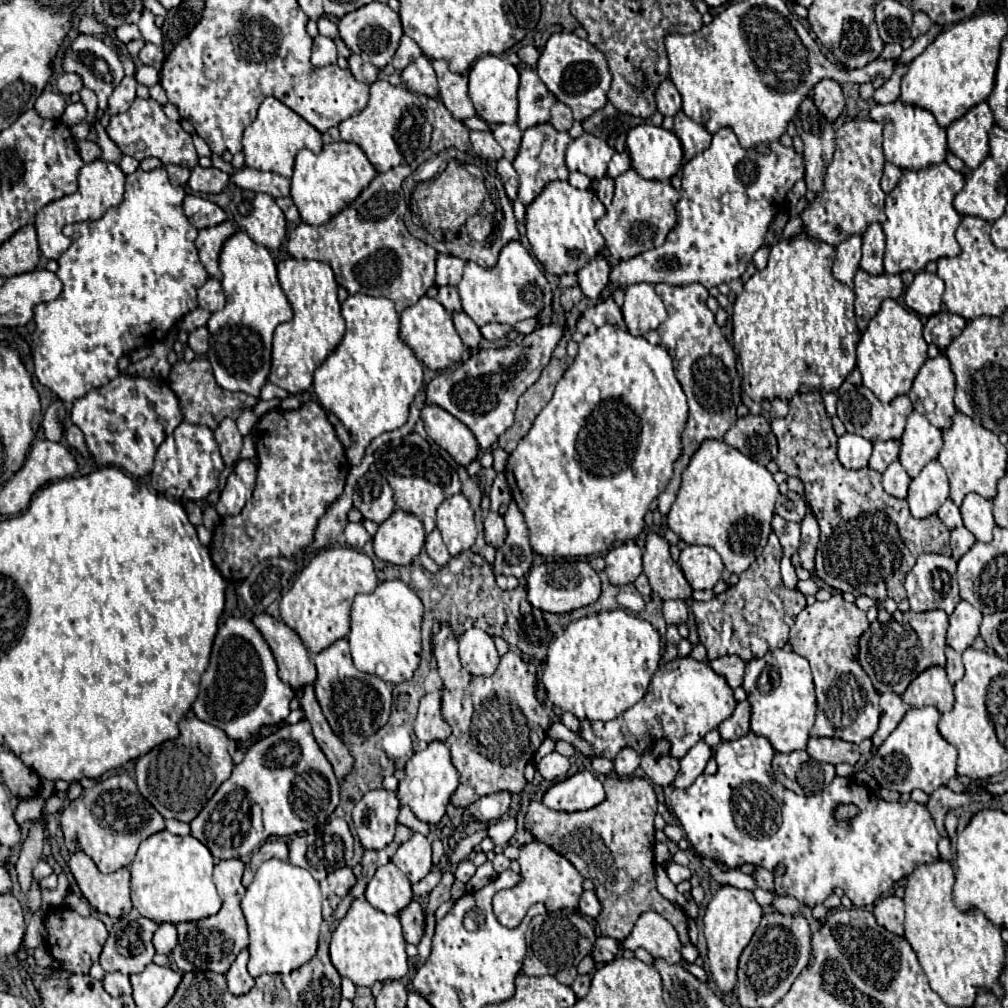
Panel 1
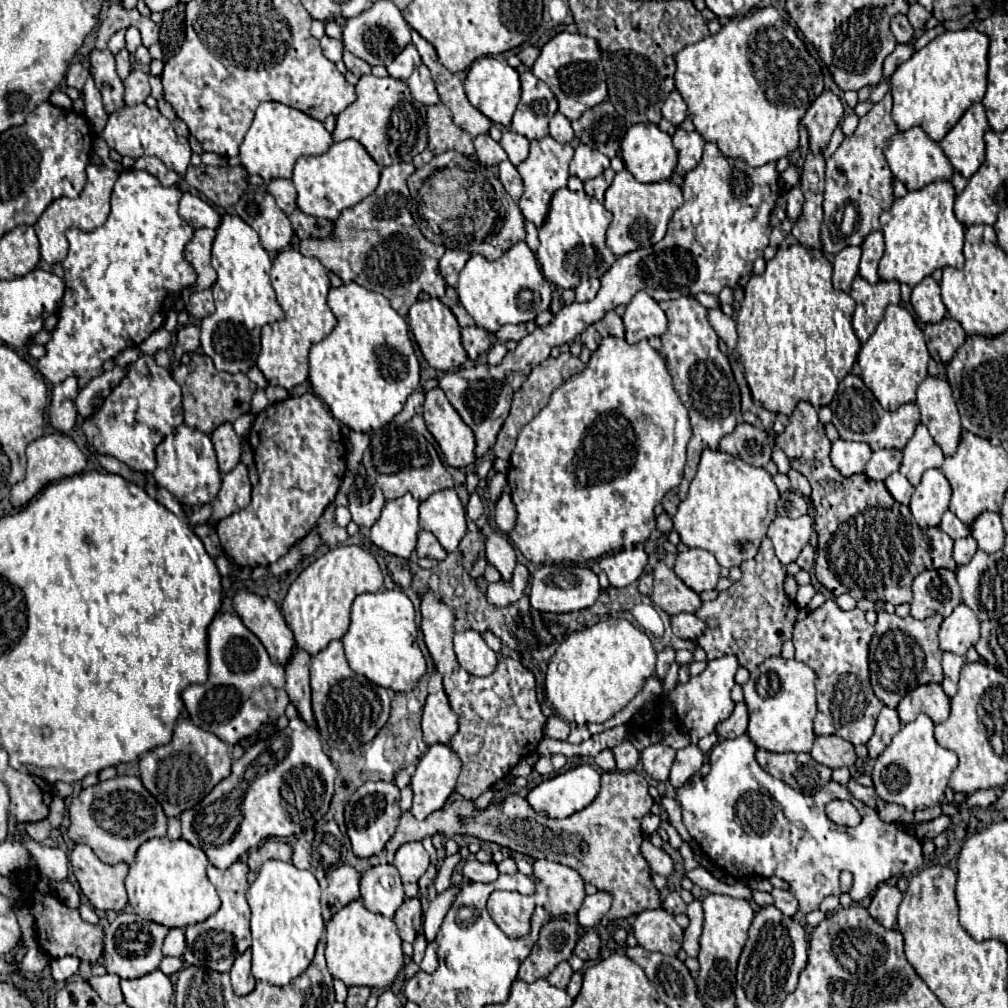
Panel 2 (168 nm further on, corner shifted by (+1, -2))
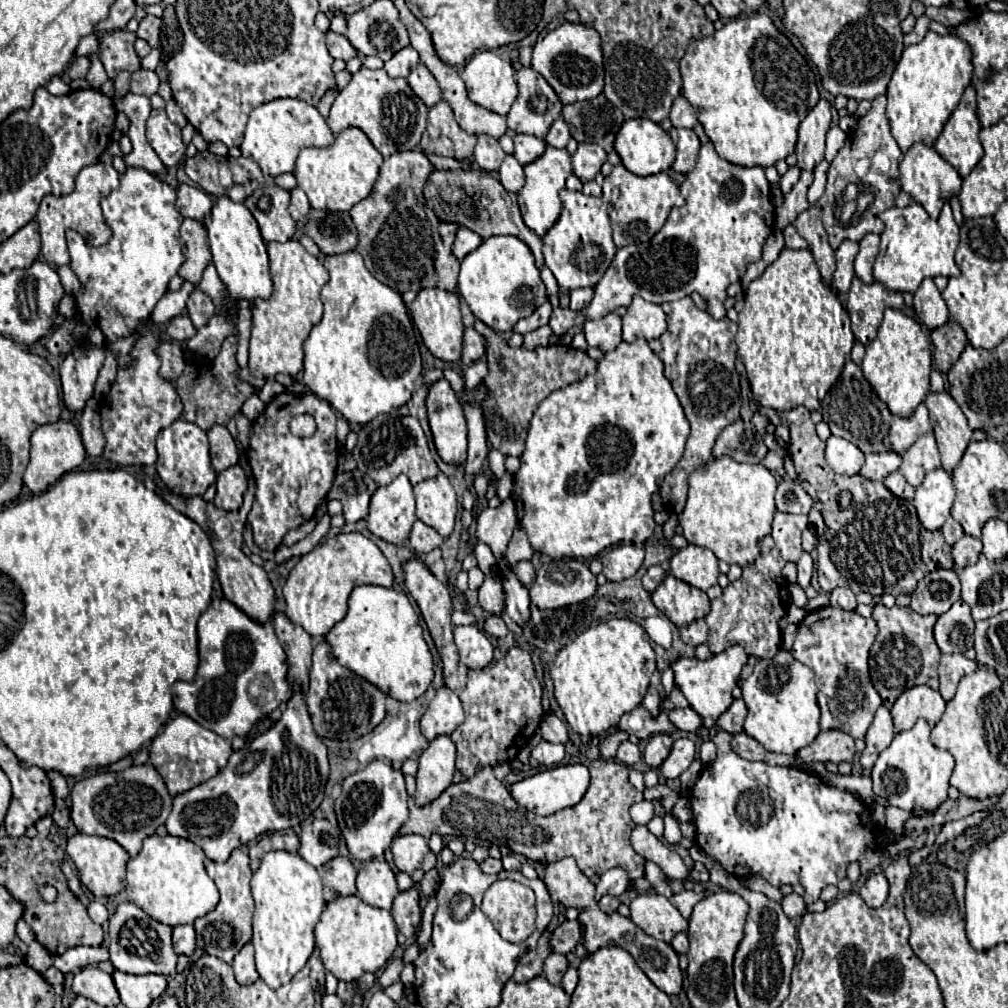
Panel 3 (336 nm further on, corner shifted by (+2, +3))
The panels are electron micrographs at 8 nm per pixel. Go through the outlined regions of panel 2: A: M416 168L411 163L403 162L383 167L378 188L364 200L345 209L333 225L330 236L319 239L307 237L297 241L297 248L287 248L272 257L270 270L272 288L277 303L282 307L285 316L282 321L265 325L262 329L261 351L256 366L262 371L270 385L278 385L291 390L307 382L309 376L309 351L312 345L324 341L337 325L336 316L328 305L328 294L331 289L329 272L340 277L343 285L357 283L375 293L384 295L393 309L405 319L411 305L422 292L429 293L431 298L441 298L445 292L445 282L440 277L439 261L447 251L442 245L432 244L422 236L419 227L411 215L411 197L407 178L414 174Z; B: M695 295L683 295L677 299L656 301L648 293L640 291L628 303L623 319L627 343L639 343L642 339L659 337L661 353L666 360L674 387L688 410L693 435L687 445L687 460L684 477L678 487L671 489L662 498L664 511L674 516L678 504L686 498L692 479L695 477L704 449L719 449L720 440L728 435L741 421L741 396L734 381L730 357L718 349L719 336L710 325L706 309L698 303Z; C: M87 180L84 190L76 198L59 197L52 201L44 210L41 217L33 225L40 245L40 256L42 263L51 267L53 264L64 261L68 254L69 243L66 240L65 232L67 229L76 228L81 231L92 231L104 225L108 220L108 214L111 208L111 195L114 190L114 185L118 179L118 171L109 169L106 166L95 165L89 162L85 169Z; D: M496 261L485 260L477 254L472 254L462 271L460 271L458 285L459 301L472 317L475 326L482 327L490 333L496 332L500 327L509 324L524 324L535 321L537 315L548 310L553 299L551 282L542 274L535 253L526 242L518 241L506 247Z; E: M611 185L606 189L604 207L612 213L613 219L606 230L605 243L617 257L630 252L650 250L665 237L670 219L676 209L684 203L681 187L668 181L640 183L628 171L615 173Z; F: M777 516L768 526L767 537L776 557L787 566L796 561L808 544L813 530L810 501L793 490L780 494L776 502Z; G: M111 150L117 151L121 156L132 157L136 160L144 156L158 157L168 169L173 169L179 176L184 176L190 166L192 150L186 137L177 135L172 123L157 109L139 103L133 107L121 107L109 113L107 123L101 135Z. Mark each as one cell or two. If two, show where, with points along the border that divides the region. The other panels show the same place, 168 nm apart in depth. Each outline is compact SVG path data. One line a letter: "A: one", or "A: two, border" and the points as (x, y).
A: two, border (297, 246), (297, 249), (305, 256), (315, 256), (328, 272)
B: two, border (659, 302), (659, 307), (666, 318), (666, 327), (658, 336)
C: one
D: one
E: one
F: two, border (809, 513), (793, 518), (784, 515), (777, 516)
G: one

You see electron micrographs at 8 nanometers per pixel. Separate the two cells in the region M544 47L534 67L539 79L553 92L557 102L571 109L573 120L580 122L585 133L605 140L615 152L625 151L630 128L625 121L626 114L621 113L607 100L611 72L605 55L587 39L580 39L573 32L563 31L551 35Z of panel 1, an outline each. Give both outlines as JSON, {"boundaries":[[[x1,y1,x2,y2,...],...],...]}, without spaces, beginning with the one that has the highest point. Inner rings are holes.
{"boundaries":[[[558,32,549,37,545,48,540,51,537,65,534,67,539,79,553,92,557,102,567,105,573,114,573,120,582,122,594,111,608,103,607,93,611,84,605,55,597,50,587,39,580,39,573,32]],[[608,102,605,107,594,111,588,119,584,119,580,124,585,133,605,140,605,143,608,143,615,152,622,153,626,150,627,134,630,131,625,118,626,114,621,113]]]}

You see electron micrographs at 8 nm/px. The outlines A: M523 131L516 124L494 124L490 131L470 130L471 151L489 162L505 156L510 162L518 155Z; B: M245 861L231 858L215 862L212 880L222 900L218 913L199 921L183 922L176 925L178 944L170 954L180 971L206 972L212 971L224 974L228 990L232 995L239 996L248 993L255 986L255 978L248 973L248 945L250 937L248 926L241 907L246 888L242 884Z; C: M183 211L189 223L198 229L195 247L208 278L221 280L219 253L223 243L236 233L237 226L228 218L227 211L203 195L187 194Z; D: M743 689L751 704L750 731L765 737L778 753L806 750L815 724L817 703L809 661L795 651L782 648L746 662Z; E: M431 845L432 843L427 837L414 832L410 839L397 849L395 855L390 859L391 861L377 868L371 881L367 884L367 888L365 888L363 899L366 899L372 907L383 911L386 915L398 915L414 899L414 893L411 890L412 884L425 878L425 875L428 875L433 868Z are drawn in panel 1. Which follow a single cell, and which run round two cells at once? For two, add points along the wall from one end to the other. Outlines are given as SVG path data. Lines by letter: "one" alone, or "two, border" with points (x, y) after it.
A: two, border (492, 130), (492, 135), (500, 145), (504, 155)
B: two, border (247, 948), (243, 948), (236, 955), (225, 974)
C: two, border (227, 217), (219, 224), (198, 230)
D: one
E: two, border (391, 860), (402, 872), (411, 884)

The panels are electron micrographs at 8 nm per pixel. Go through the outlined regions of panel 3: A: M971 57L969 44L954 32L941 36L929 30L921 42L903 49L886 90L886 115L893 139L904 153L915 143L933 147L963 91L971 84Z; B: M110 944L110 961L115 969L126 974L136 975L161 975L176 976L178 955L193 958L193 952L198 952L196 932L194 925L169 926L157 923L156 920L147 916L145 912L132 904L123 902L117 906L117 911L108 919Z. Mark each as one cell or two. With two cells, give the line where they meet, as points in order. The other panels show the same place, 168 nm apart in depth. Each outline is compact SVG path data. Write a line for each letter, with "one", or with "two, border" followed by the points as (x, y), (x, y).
A: one
B: two, border (172, 928), (171, 942), (177, 955)

